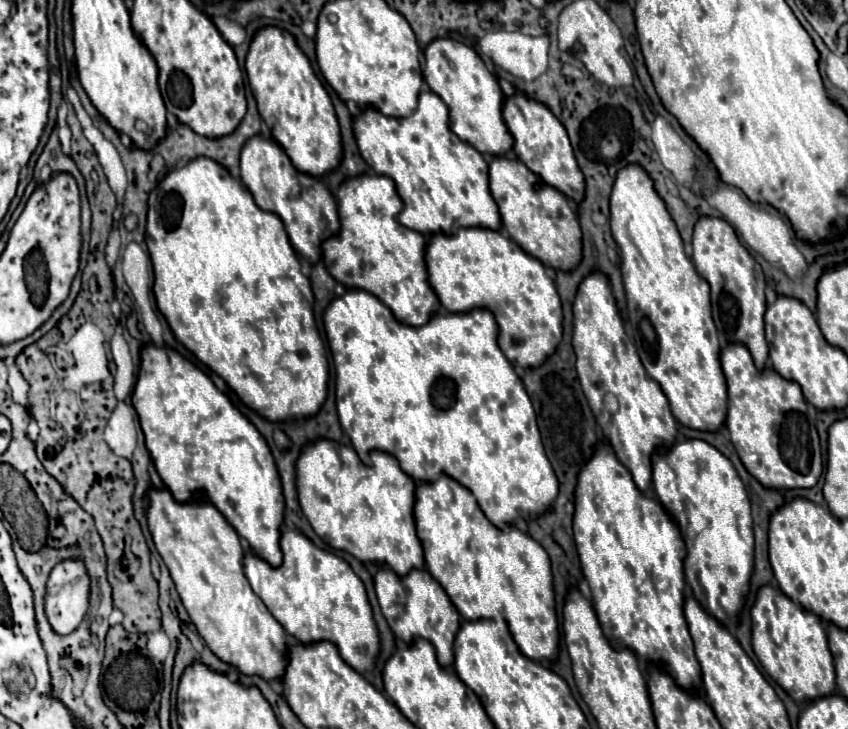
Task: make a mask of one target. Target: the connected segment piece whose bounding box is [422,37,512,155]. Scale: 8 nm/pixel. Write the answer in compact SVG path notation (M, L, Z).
M450 37L434 39L424 49L422 75L430 89L440 95L440 99L450 109L450 127L462 141L488 155L508 153L512 149L512 135L508 133L502 119L504 93L496 77L486 69L484 61L470 45L458 43Z

